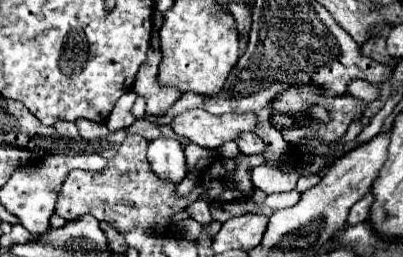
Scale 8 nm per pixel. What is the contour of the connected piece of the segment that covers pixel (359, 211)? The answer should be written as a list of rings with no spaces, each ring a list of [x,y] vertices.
[[[370,193],[364,199],[360,199],[358,203],[354,203],[350,213],[348,213],[348,225],[356,225],[358,221],[366,221],[370,205],[372,205],[372,195]]]

